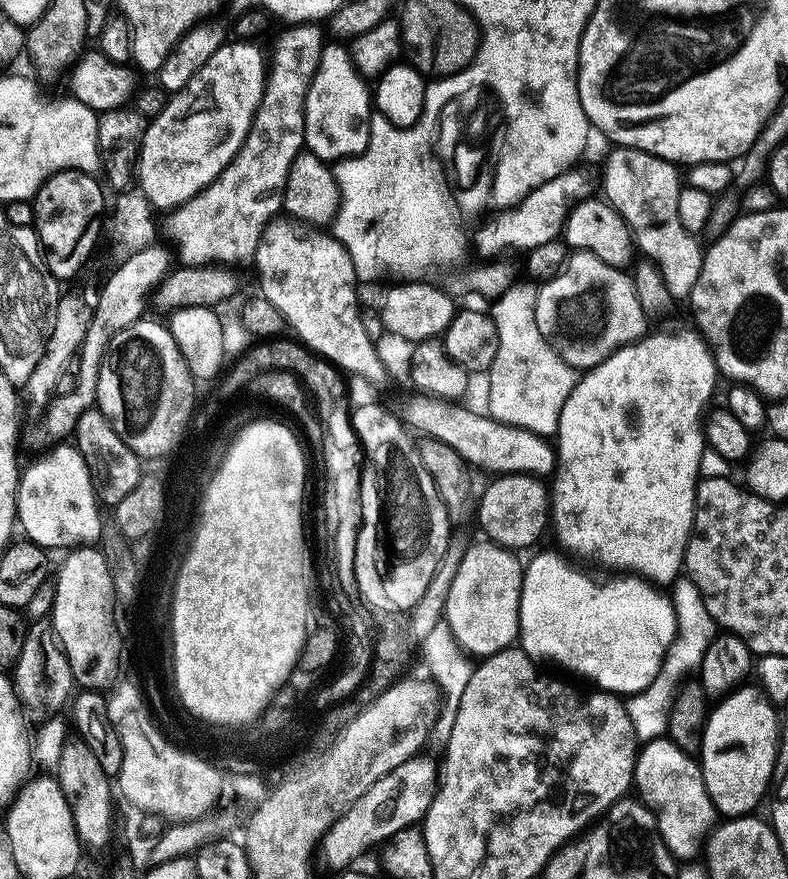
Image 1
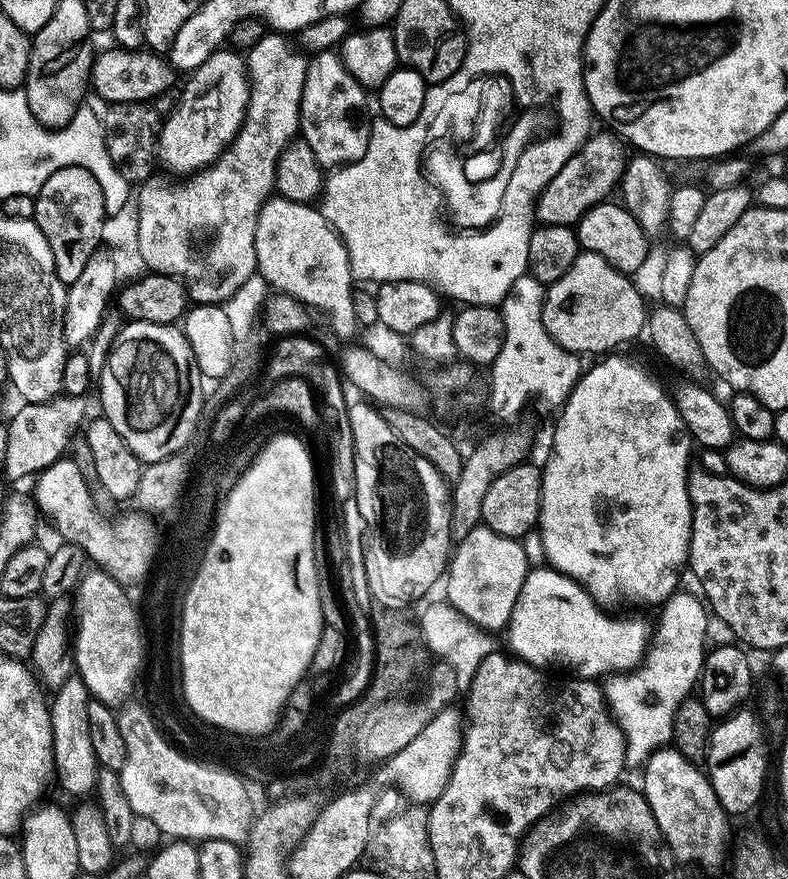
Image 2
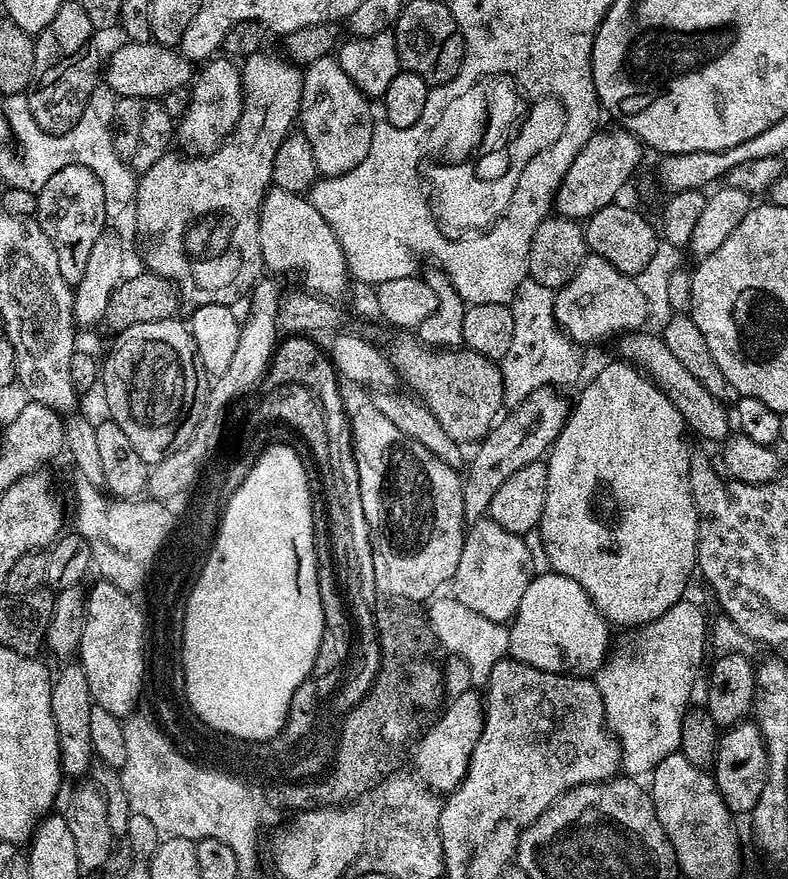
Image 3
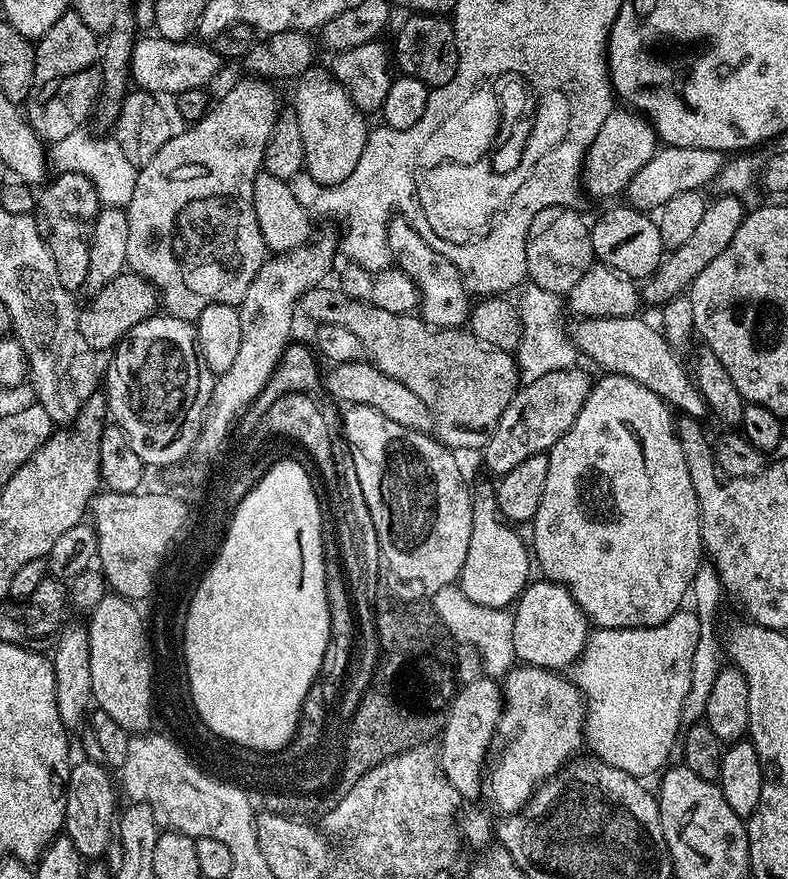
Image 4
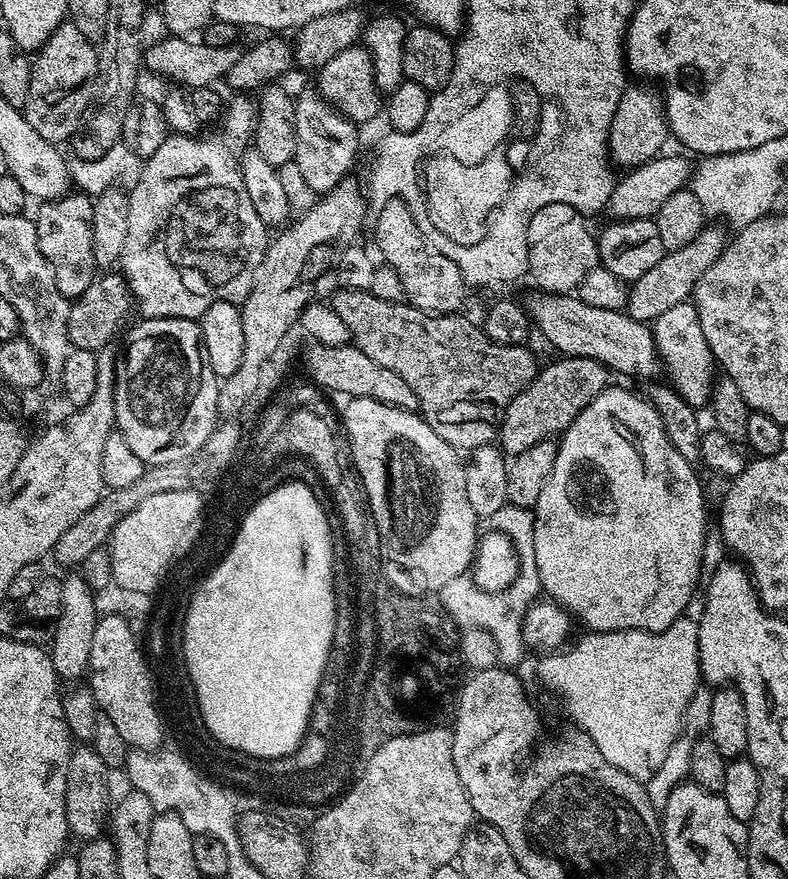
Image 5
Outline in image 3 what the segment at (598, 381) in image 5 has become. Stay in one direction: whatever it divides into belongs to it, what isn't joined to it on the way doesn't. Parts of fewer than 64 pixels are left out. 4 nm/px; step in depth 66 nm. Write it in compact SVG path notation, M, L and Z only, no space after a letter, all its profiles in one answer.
M539 388L532 394L528 395L522 403L515 405L509 412L511 412L508 416L503 415L497 422L492 426L492 428L489 429L489 433L487 436L485 436L481 442L477 445L476 450L478 452L475 454L472 462L469 461L469 464L467 465L468 472L465 471L462 483L463 483L463 514L464 519L467 523L473 524L477 521L483 519L487 515L487 510L490 502L493 500L493 494L498 490L498 487L502 484L502 482L506 482L508 477L516 470L520 470L523 468L523 466L529 465L530 462L534 462L538 459L541 459L550 449L553 441L556 440L558 434L561 433L562 426L565 425L565 422L568 420L568 413L570 411L570 404L569 401L566 402L565 398L562 396L558 396L557 392L559 392L557 389L551 388Z

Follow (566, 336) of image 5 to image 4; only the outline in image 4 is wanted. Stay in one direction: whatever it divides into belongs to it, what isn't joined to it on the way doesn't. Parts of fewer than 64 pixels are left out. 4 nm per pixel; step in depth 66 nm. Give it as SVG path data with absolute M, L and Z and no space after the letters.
M639 315L623 316L622 318L590 318L585 316L571 326L572 343L576 345L581 357L589 356L605 373L613 376L625 376L646 390L654 390L658 398L668 403L668 407L683 416L704 418L709 415L707 402L700 393L693 373L684 369L677 353L668 343L663 331L646 326Z

